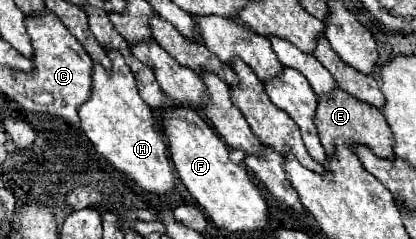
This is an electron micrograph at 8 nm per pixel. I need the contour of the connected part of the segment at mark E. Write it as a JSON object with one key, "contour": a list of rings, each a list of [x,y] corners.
{"contour":[[[338,90],[328,98],[318,98],[318,102],[320,104],[316,110],[316,126],[318,126],[320,142],[326,148],[326,154],[330,158],[336,156],[336,144],[334,144],[336,140],[346,142],[350,150],[354,150],[356,146],[368,146],[378,158],[388,158],[388,160],[396,158],[392,150],[392,130],[388,122],[384,122],[384,114],[380,110],[356,100],[344,90]]]}

